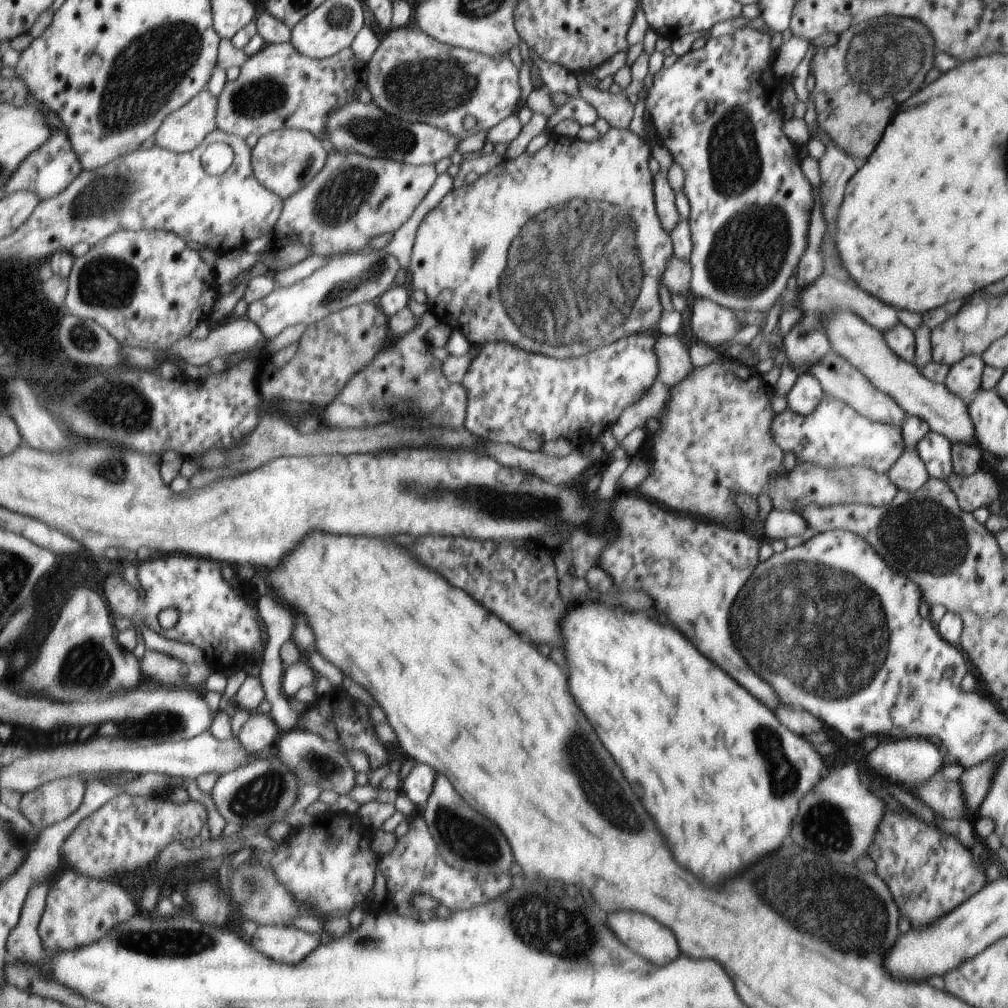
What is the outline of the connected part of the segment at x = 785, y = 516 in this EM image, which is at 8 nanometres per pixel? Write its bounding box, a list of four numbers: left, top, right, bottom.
[763,508,809,540]

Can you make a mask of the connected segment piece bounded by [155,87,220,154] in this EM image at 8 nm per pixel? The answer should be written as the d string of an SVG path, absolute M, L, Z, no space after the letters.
M211 87L207 88L198 94L192 102L171 114L155 136L156 144L178 154L184 154L196 150L210 134L215 133L219 129L220 97L212 94L211 91Z

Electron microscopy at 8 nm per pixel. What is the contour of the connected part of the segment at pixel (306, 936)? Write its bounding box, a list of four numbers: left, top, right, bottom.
[252,925,322,966]

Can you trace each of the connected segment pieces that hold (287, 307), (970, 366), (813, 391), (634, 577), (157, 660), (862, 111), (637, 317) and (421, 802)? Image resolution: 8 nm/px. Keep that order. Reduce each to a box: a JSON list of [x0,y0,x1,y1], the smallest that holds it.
[[248,247,397,340],[944,355,987,403],[787,373,825,416],[600,495,780,710],[141,649,186,687],[808,15,936,161],[408,127,672,359],[400,764,434,810]]

